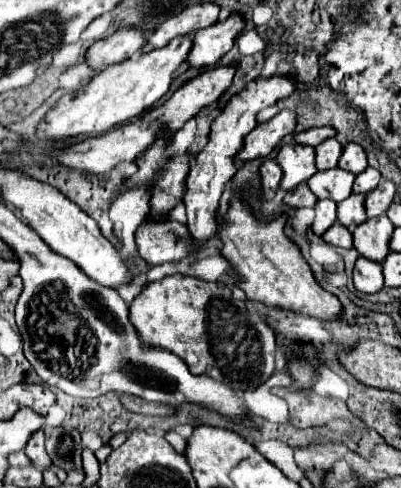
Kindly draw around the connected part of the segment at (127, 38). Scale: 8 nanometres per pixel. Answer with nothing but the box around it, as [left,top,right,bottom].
[85,29,145,73]

